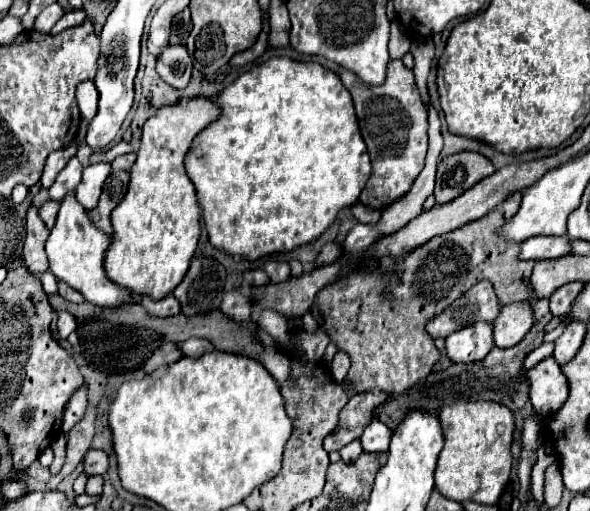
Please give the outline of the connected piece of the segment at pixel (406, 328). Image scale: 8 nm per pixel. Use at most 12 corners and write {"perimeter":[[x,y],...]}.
{"perimeter":[[495,208],[385,274],[355,272],[313,318],[357,392],[401,394],[441,358],[427,322],[489,280],[529,300],[535,262]]}

